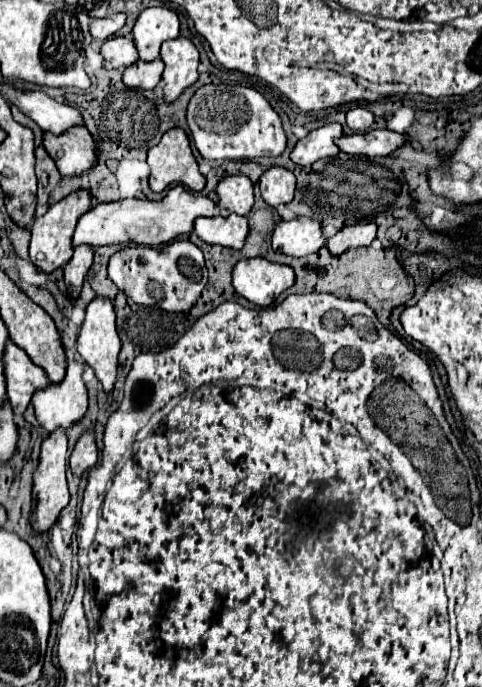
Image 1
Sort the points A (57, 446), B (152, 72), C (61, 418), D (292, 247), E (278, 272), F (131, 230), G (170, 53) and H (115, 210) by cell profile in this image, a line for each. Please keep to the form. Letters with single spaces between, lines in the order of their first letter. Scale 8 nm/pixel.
A
B
C
D
E
F H
G

